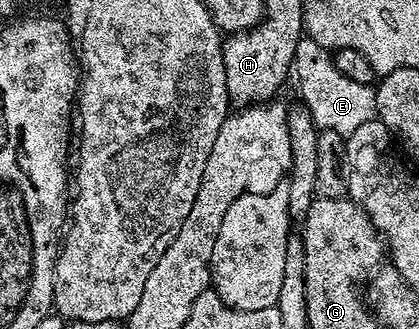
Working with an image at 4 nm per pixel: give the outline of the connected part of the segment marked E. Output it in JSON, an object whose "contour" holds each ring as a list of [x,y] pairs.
{"contour":[[[300,38],[293,66],[301,81],[302,102],[311,110],[311,117],[320,130],[337,130],[350,135],[362,123],[374,120],[378,114],[375,89],[371,85],[356,83],[336,69],[332,52],[311,38]]]}

